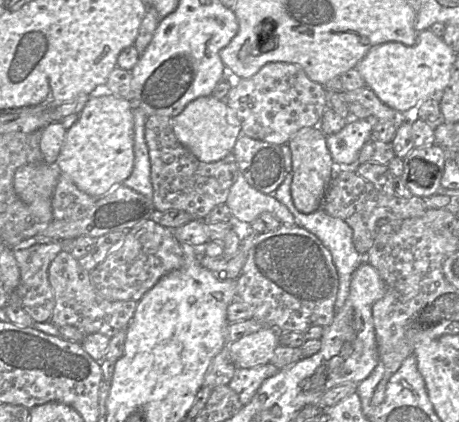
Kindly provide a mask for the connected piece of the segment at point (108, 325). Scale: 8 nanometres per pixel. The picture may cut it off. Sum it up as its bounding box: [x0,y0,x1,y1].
[48,251,137,338]

